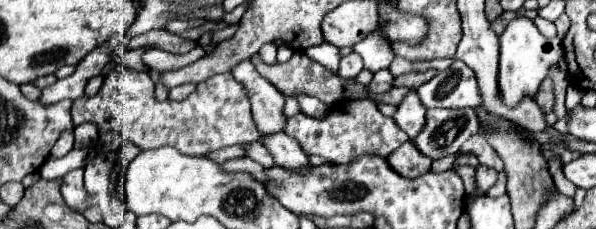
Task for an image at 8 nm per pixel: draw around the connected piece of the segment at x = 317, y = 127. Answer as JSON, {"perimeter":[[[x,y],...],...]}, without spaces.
{"perimeter":[[[369,98],[343,100],[337,106],[333,106],[331,112],[323,118],[309,118],[305,114],[291,116],[285,120],[283,132],[293,136],[301,144],[305,154],[317,154],[337,164],[347,164],[365,152],[373,152],[387,158],[395,148],[399,148],[405,140],[409,140],[409,136],[405,136],[405,132],[397,126],[397,122],[383,116],[377,104]]]}

